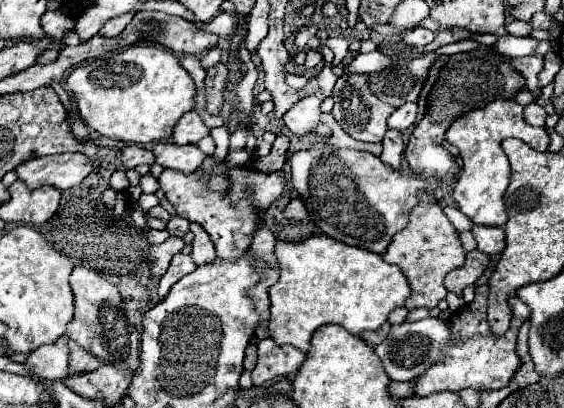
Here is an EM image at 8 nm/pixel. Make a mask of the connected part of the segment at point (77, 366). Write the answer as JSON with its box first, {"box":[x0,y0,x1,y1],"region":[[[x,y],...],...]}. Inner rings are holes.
{"box":[68,342,102,376],"region":[[[68,342],[68,348],[70,348],[70,364],[68,364],[68,376],[74,376],[74,374],[84,374],[84,372],[92,372],[96,370],[98,366],[102,366],[102,360],[100,358],[94,358],[90,352],[82,350],[76,342]]]}

